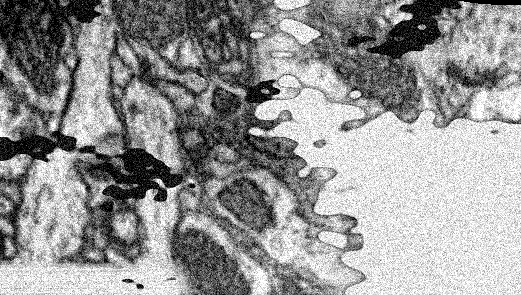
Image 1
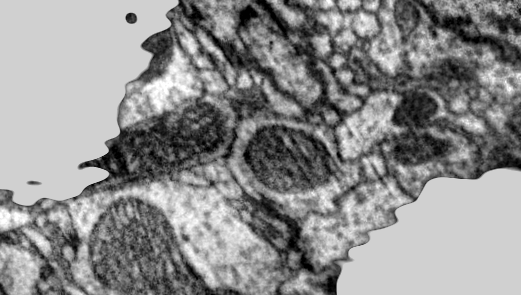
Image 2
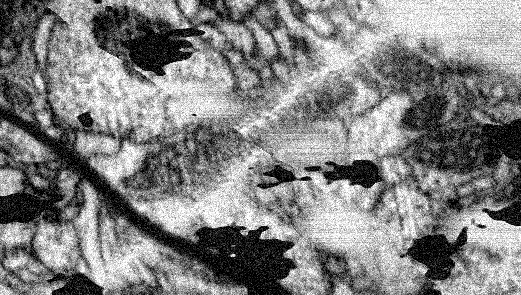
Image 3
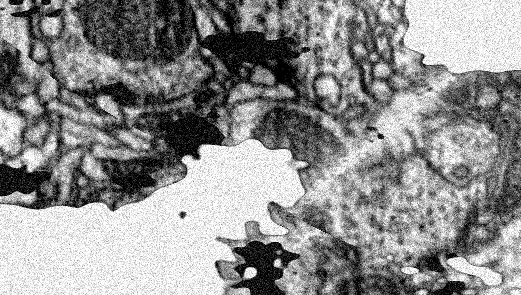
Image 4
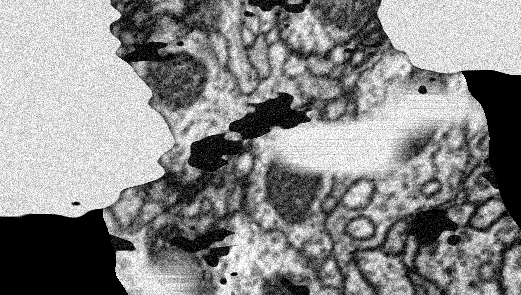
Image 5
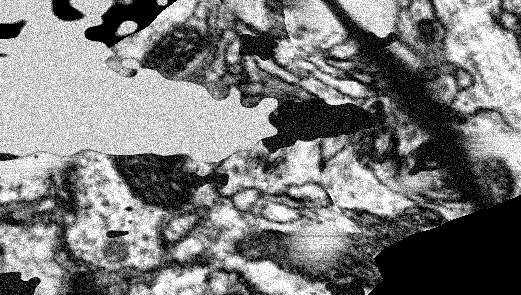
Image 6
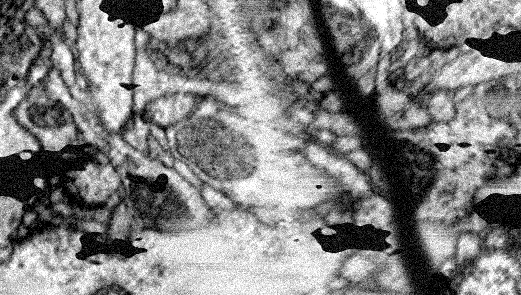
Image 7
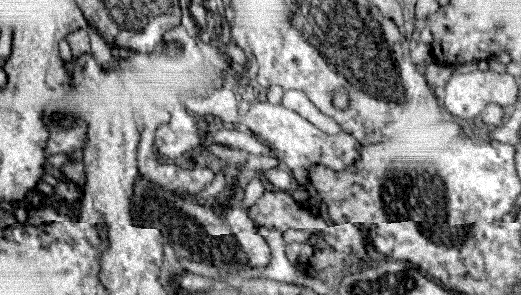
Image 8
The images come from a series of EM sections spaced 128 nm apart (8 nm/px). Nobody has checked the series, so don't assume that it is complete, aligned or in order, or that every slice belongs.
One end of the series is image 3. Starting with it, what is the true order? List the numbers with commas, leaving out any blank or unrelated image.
3, 2, 4, 5, 6, 8, 1, 7

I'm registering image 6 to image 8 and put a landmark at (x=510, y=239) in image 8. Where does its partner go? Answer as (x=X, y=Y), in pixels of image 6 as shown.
(x=76, y=189)

